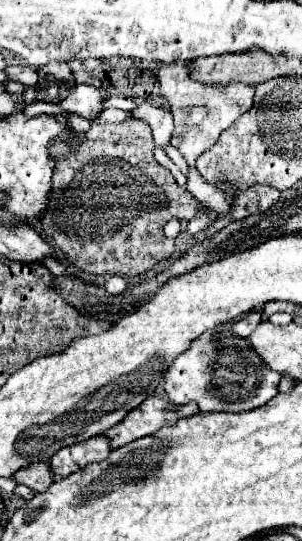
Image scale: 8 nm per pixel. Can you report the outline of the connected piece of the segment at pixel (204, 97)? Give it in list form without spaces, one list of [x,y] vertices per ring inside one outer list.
[[[171,62],[163,64],[155,70],[155,76],[161,82],[161,96],[167,100],[171,114],[175,118],[175,132],[171,144],[183,154],[189,166],[195,164],[197,156],[213,142],[217,142],[221,130],[229,128],[241,114],[245,114],[253,106],[255,86],[241,82],[227,84],[203,84],[189,76],[189,62]]]

